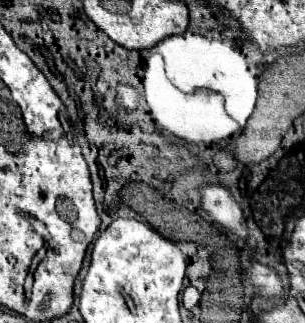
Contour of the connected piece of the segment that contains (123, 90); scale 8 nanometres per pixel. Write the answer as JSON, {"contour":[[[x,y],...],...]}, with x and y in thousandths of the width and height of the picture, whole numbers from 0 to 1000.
{"contour":[[[390,260],[384,266],[384,297],[390,297],[390,316],[410,328],[410,334],[423,334],[423,341],[436,341],[443,328],[449,328],[449,279],[436,272],[436,266],[423,266],[423,260]]]}

